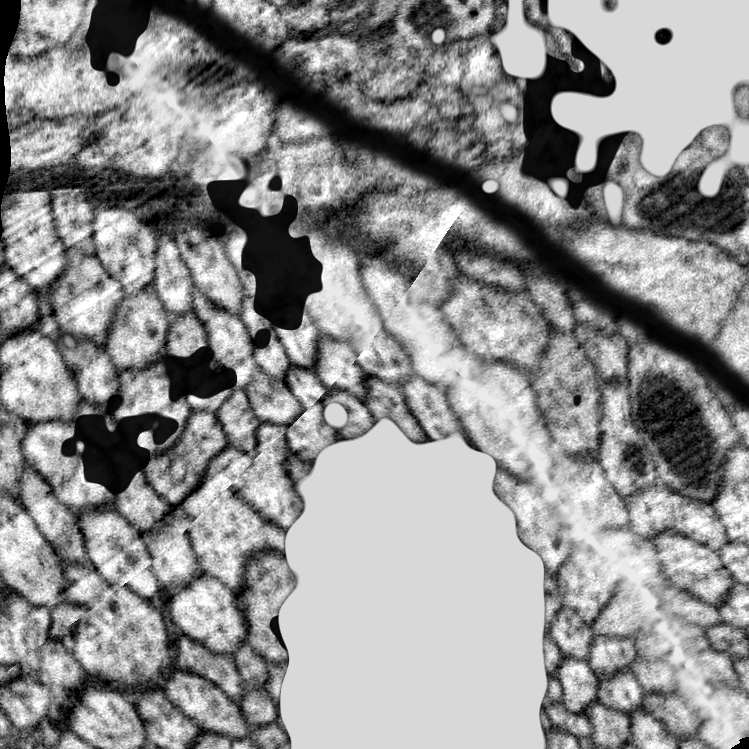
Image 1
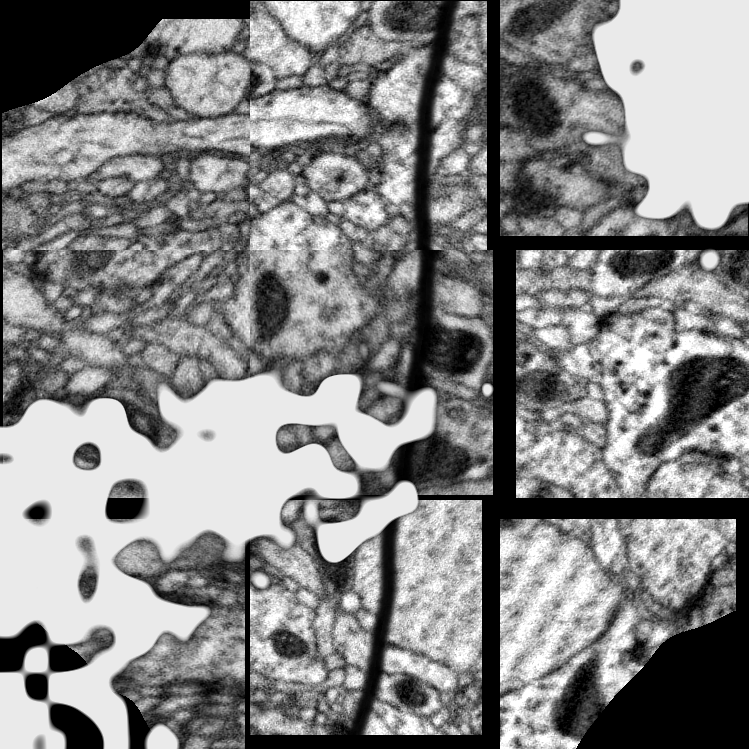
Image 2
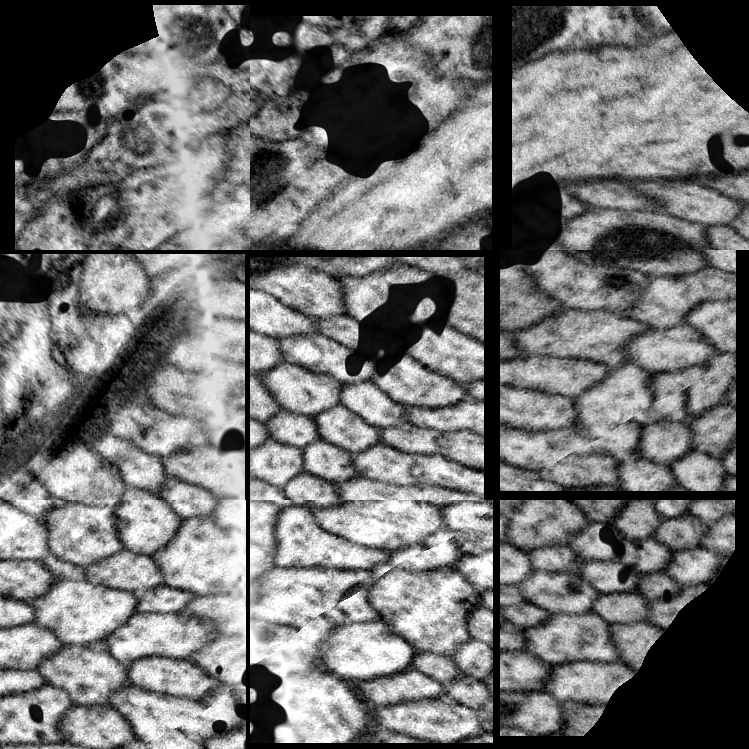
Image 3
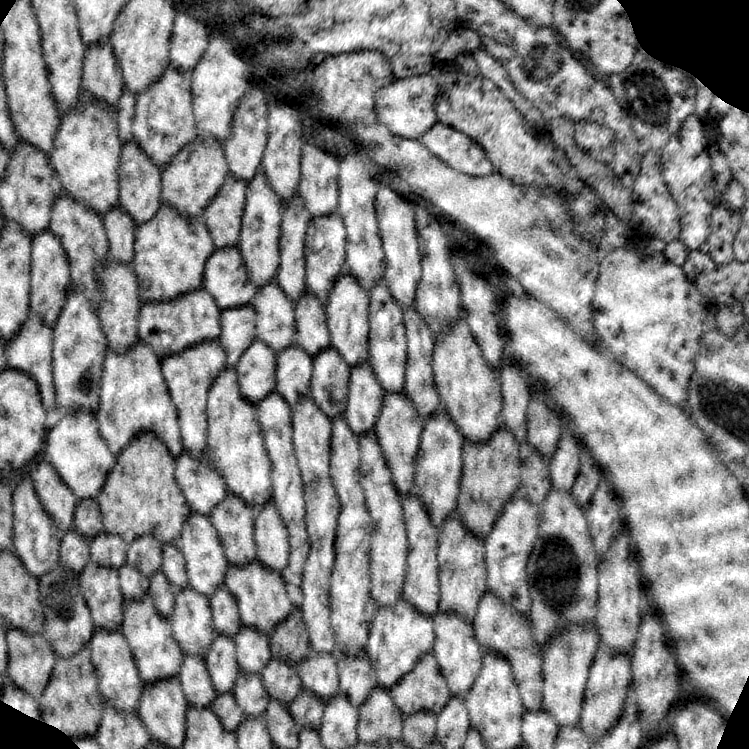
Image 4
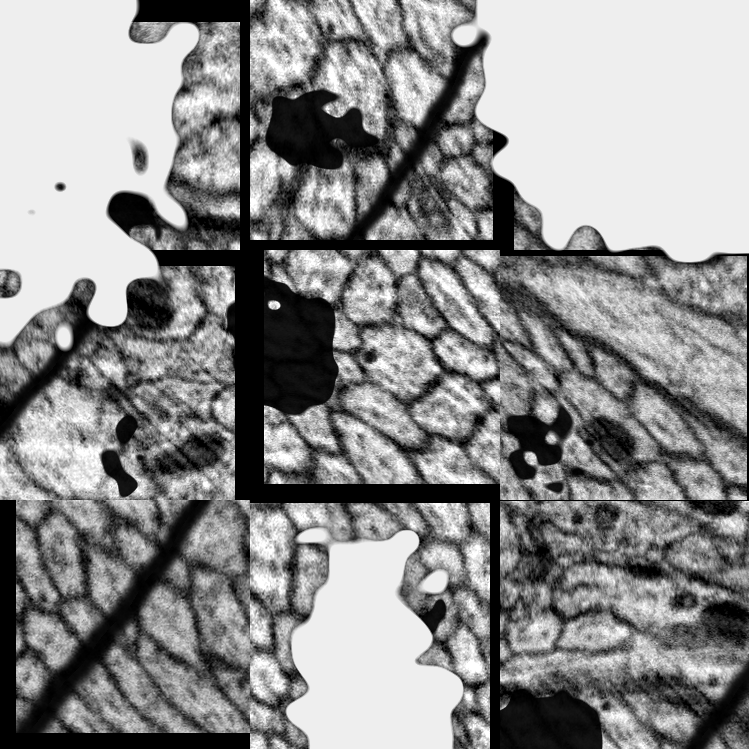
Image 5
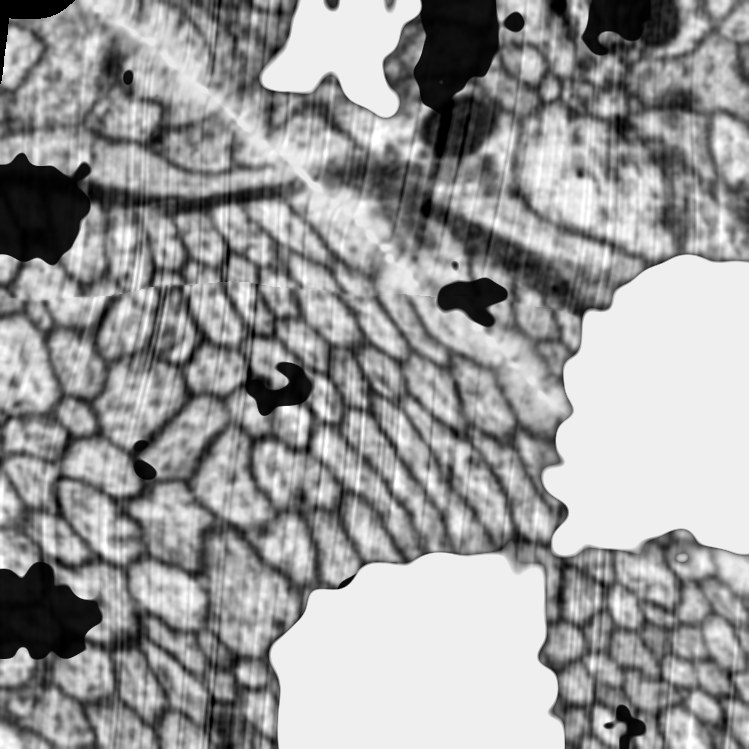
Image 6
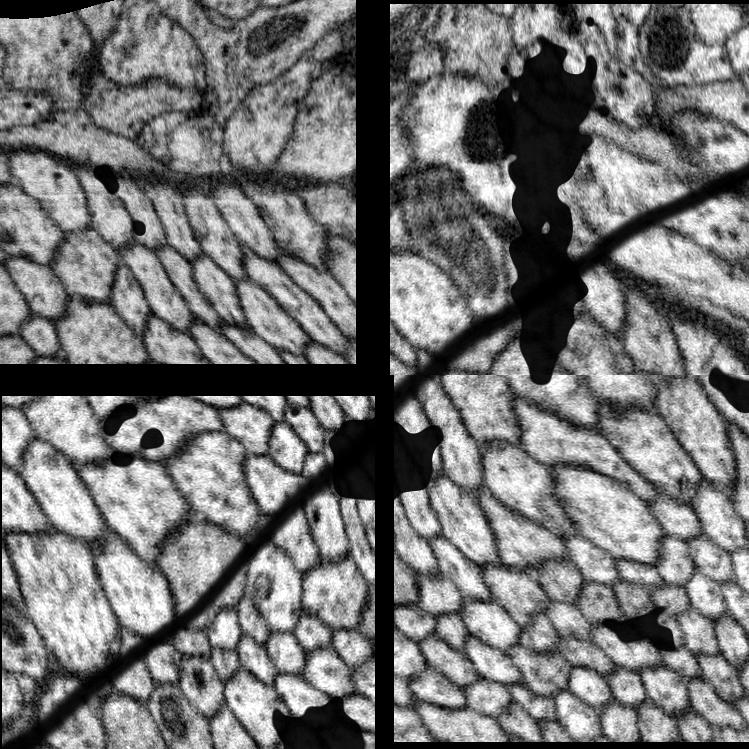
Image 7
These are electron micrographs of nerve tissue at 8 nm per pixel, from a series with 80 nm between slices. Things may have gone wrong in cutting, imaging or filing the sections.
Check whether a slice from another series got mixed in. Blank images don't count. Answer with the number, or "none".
2

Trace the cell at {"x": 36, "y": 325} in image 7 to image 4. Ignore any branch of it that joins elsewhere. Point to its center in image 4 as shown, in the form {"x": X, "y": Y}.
{"x": 120, "y": 228}

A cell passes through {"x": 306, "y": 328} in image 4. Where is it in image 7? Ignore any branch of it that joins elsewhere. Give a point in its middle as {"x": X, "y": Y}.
{"x": 255, "y": 348}

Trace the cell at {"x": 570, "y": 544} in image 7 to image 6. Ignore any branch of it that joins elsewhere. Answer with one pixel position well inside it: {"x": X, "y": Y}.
{"x": 625, "y": 609}

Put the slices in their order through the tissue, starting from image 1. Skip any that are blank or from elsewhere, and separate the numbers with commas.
1, 3, 4, 5, 6, 7

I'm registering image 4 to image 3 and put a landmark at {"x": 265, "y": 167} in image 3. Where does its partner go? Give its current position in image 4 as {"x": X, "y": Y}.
{"x": 557, "y": 227}

